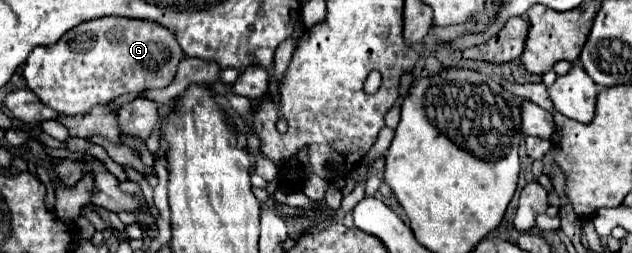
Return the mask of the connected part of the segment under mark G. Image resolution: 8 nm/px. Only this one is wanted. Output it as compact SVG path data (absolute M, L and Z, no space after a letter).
M109 16L71 28L53 46L33 48L23 66L23 76L49 108L73 116L89 112L97 104L107 104L121 94L169 86L181 58L183 50L167 28L147 20Z

